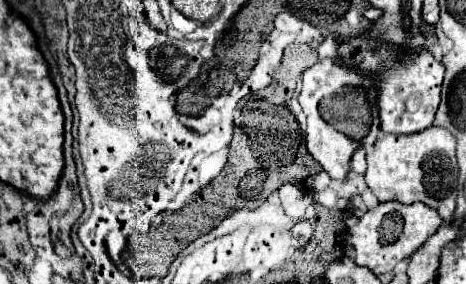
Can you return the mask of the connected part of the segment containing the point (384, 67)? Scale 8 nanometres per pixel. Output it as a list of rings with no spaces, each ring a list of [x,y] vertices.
[[[330,34],[318,46],[320,60],[330,58],[346,68],[354,68],[368,80],[372,80],[378,90],[376,104],[380,116],[380,130],[386,134],[414,134],[432,126],[434,114],[440,102],[440,86],[444,78],[444,64],[438,62],[428,46],[422,46],[420,52],[414,52],[408,44],[392,44],[386,40],[372,38],[350,38],[340,40]]]

